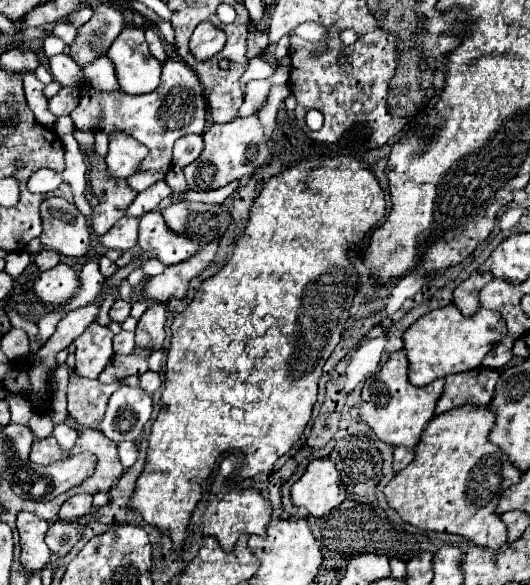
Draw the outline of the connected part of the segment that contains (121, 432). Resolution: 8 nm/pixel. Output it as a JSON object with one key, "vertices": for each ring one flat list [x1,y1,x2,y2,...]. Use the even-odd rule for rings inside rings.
{"vertices":[[121,386,109,400,101,432,113,442,137,440,149,418,151,396,141,388]]}

